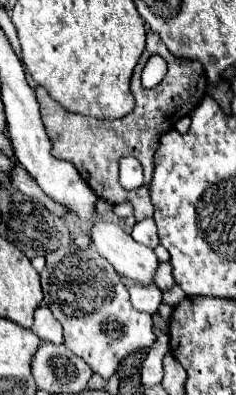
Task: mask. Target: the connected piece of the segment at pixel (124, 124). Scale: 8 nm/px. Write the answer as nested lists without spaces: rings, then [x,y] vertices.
[[[153,31],[147,33],[147,47],[145,47],[139,63],[135,65],[135,71],[131,77],[131,93],[137,101],[135,109],[121,119],[99,121],[93,117],[65,111],[57,101],[53,101],[49,97],[49,93],[45,89],[37,87],[37,101],[41,105],[41,119],[43,119],[45,131],[51,139],[53,155],[57,159],[73,163],[75,169],[81,173],[83,181],[89,183],[89,187],[97,193],[97,197],[101,197],[109,203],[129,201],[133,205],[135,221],[143,221],[147,217],[153,217],[153,205],[149,199],[149,189],[147,189],[147,185],[133,189],[133,191],[123,189],[119,185],[119,159],[125,155],[137,157],[141,161],[145,181],[149,183],[153,177],[153,151],[157,149],[159,137],[163,133],[167,133],[181,117],[189,115],[201,103],[201,99],[205,97],[205,91],[207,91],[207,75],[205,75],[203,67],[197,61],[177,59],[169,53],[163,55],[167,65],[169,65],[163,81],[151,89],[145,89],[141,85],[141,71],[157,47],[153,43],[153,35],[157,35],[157,33],[153,33]]]

